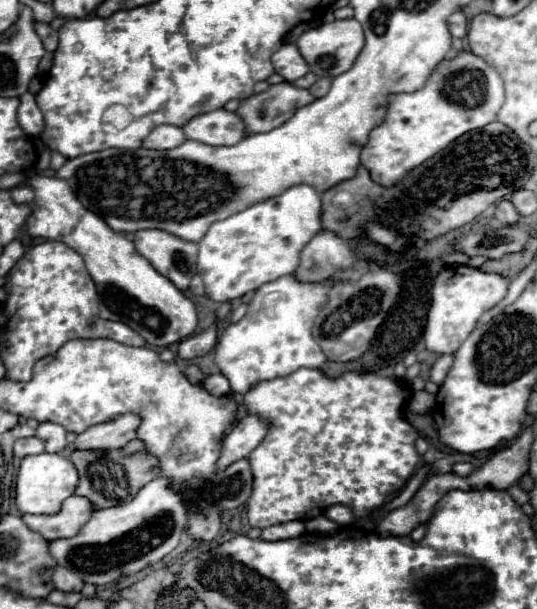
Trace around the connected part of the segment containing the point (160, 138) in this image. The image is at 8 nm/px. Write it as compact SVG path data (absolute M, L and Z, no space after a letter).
M160 125L156 129L152 129L152 133L142 141L142 147L148 149L172 149L178 147L180 143L184 143L186 137L182 133L180 127L176 125Z

